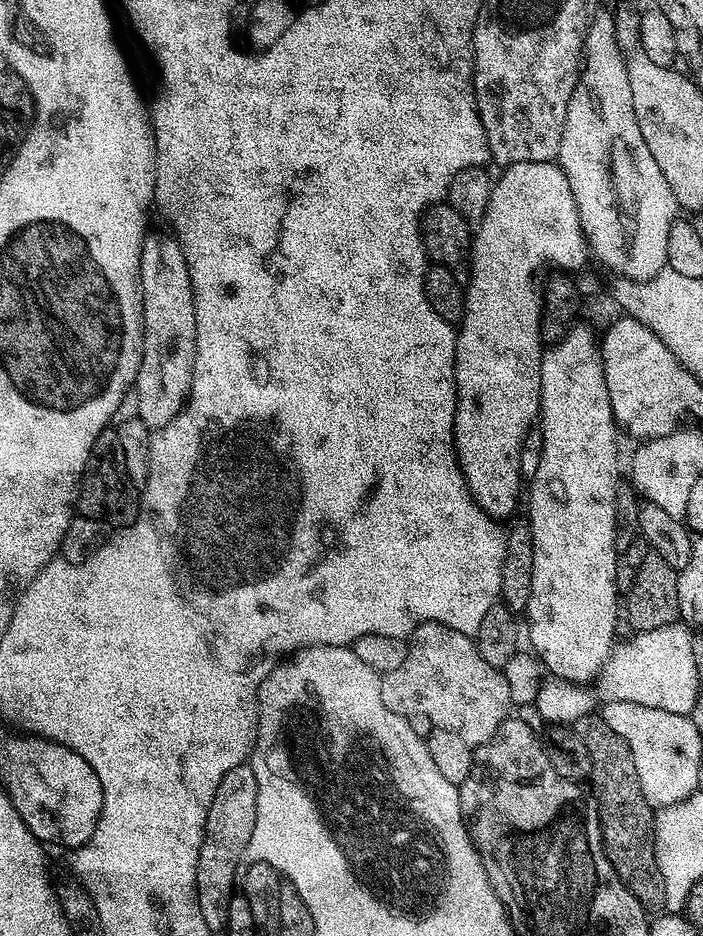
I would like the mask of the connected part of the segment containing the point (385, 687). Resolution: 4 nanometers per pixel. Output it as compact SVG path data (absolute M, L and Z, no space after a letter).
M437 620L416 625L406 643L408 653L402 666L380 676L382 706L405 718L412 714L426 714L434 728L454 730L454 734L459 734L467 744L473 746L485 744L498 730L498 726L502 726L502 722L509 719L508 708L513 707L510 686L507 685L503 671L482 658L475 639L469 633L454 630Z

